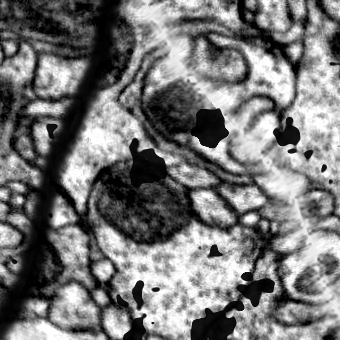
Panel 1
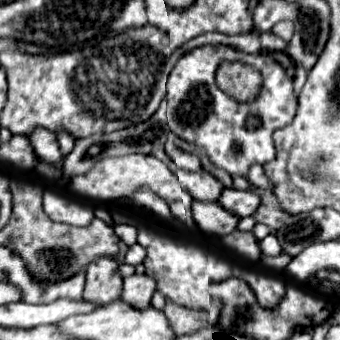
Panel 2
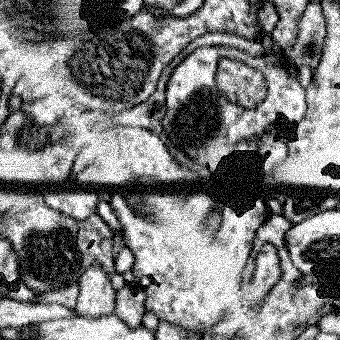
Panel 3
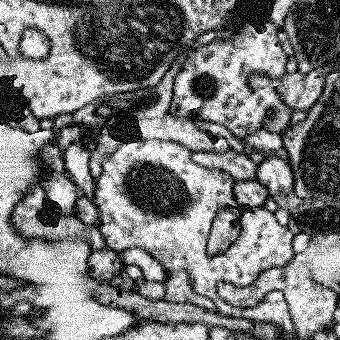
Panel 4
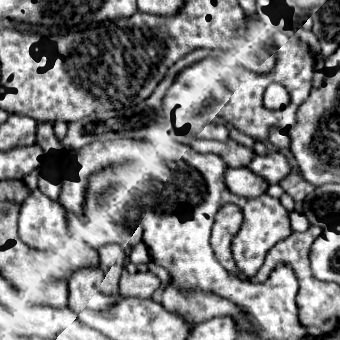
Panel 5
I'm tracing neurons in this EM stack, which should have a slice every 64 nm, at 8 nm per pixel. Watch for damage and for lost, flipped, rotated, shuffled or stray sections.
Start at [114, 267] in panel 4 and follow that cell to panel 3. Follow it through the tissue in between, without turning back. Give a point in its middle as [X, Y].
[98, 298]

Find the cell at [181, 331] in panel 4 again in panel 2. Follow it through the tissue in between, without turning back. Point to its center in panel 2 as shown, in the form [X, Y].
[147, 335]

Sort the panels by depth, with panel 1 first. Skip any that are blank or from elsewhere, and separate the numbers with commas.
1, 3, 2, 5, 4

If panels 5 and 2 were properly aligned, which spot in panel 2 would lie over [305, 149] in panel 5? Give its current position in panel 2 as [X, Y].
[280, 178]

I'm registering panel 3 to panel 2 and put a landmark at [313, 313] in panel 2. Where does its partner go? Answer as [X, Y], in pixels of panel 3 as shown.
[305, 316]

